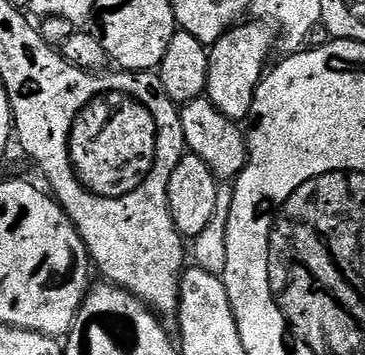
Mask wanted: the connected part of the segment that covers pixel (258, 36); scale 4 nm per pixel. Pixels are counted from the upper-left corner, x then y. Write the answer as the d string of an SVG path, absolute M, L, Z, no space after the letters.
M259 21L240 22L209 47L209 77L205 97L226 119L243 121L251 114L257 85L268 70L271 35Z

